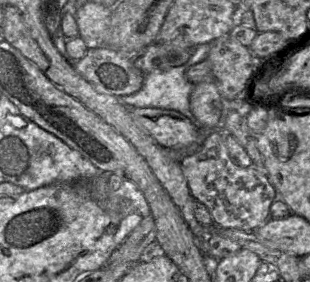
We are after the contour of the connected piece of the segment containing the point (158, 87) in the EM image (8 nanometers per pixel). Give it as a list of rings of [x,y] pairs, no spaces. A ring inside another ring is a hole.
[[[208,43],[196,46],[188,61],[168,70],[156,70],[145,73],[142,88],[131,95],[118,97],[128,108],[162,108],[175,110],[189,118],[194,124],[195,117],[190,110],[190,94],[194,86],[185,77],[188,68],[207,59]]]

